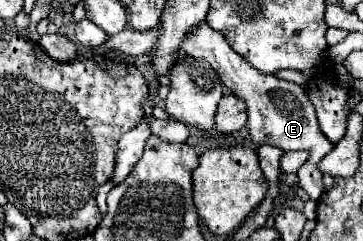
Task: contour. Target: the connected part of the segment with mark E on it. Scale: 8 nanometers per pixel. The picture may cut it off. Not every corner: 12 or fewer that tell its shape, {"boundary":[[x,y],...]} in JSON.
{"boundary":[[206,22],[180,50],[206,60],[248,104],[250,140],[306,150],[296,172],[324,194],[322,136],[304,88],[260,74]]}

